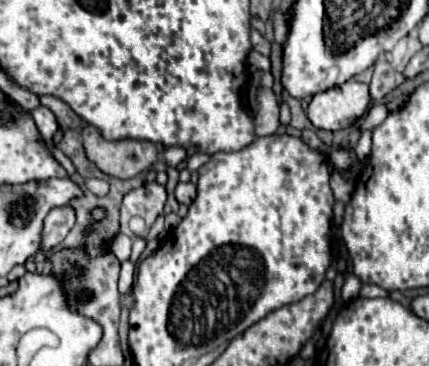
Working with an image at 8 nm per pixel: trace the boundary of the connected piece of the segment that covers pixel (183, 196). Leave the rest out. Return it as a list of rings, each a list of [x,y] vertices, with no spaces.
[[[178,182],[178,186],[176,186],[176,200],[180,202],[180,204],[190,204],[192,200],[194,200],[194,194],[196,194],[196,186],[192,184],[192,182],[186,182],[186,184],[182,184],[182,182]]]

